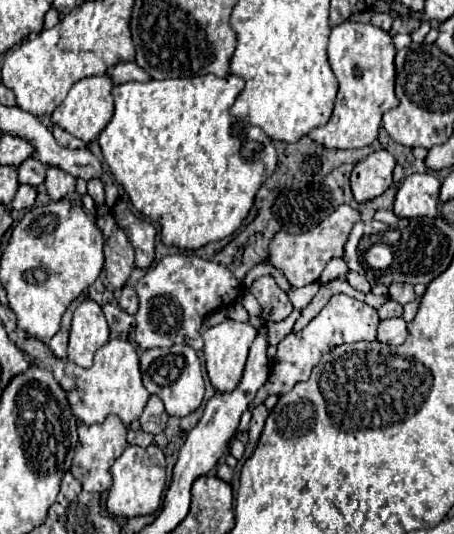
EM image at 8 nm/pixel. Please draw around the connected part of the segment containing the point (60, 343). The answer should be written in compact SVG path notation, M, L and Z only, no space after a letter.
M81 293L81 295L79 295L79 297L67 307L67 311L65 311L65 315L63 315L63 321L61 321L61 329L59 329L59 333L49 341L49 347L51 347L53 355L59 357L59 359L65 359L65 357L67 357L67 341L69 341L71 317L73 317L73 311L75 311L85 299L87 299L87 295Z

